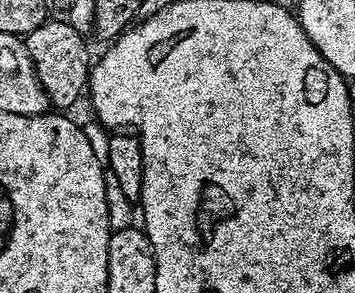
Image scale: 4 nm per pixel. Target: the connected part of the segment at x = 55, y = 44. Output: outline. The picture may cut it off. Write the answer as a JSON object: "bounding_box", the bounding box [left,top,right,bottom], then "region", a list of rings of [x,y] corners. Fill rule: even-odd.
{"bounding_box":[23,17,90,109],"region":[[[56,17],[38,25],[29,35],[23,36],[24,48],[30,53],[30,61],[34,65],[34,73],[46,93],[49,104],[56,109],[68,109],[81,98],[85,98],[88,90],[90,74],[90,58],[88,59],[88,43],[80,36],[80,31],[72,23],[63,23]]]}

